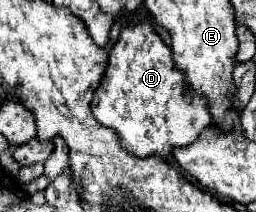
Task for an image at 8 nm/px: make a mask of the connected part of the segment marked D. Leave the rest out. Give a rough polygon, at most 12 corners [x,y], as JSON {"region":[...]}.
{"region":[[148,16],[128,20],[92,98],[138,156],[212,122]]}

